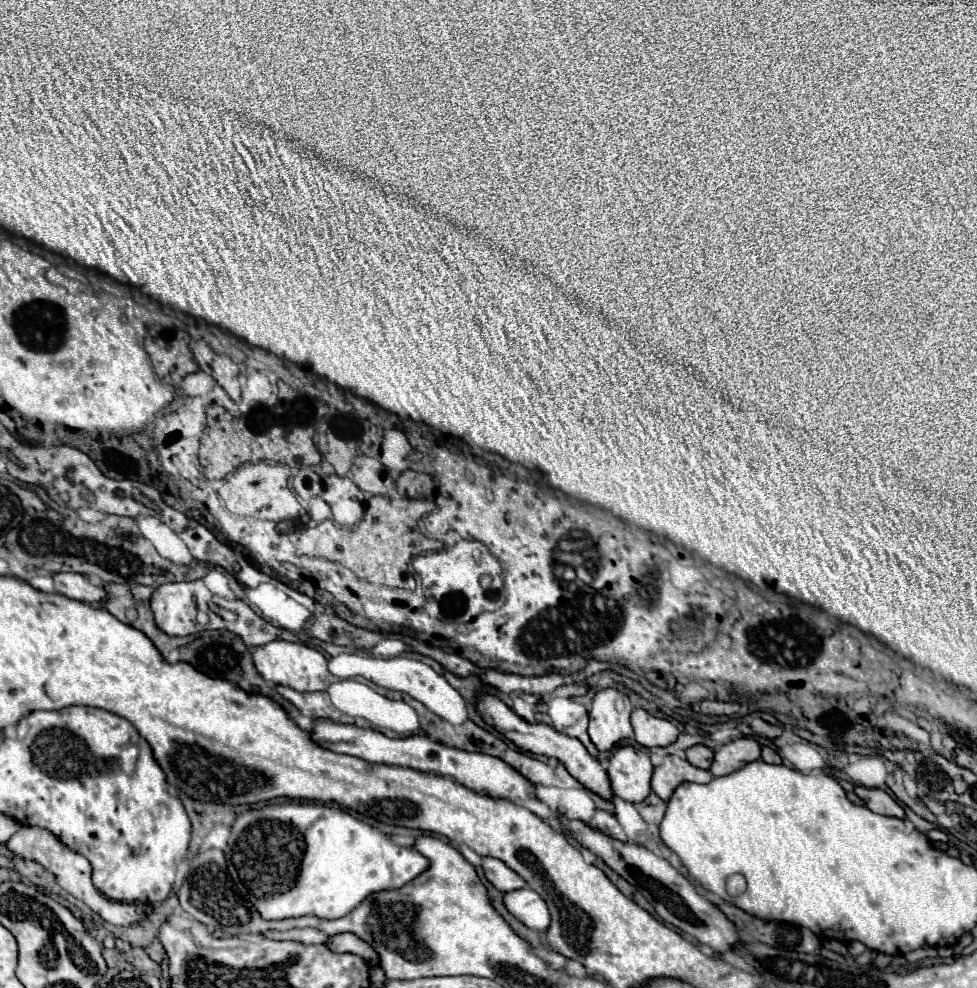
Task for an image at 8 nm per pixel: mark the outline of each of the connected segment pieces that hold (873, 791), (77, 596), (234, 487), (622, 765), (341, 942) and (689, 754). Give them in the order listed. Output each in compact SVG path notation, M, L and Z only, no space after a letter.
M856 786L854 788L856 796L860 796L866 806L876 812L876 814L884 814L884 816L896 816L896 818L904 818L904 810L902 806L884 790L880 788L864 788L864 786Z
M56 572L52 576L54 588L58 594L68 596L72 600L80 600L86 604L94 604L106 598L106 590L100 588L98 584L92 584L86 576L82 574L68 574L68 572Z
M268 462L248 464L240 466L234 474L230 474L220 486L218 494L226 502L228 510L234 514L258 520L292 520L300 512L300 502L290 488L290 478L292 472L288 466L268 464Z
M620 746L614 750L612 758L608 760L608 778L610 788L616 796L626 802L642 802L650 792L650 778L654 766L646 752L634 746Z
M336 934L336 936L328 938L326 946L332 952L350 952L350 954L362 956L370 966L374 966L378 962L378 954L374 952L374 948L354 934Z
M696 744L696 746L690 746L686 750L686 760L690 764L694 764L696 768L704 768L704 770L710 770L712 756L714 756L714 752L704 744Z

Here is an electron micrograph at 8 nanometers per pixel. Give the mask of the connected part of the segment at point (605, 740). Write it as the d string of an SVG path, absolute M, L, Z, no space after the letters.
M604 688L596 692L590 708L588 734L598 750L606 752L632 736L632 710L630 698L620 690Z

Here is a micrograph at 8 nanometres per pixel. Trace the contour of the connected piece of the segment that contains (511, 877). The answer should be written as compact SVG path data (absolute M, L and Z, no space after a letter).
M484 858L484 874L486 878L500 890L500 892L512 892L512 890L520 890L526 888L526 880L520 878L514 870L510 870L504 862L496 860L496 858Z

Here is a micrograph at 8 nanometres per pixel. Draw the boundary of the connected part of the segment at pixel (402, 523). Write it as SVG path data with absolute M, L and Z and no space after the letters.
M372 496L364 518L358 526L344 528L334 526L332 520L326 520L314 528L304 530L298 542L298 554L306 556L322 556L332 562L340 562L346 568L354 570L358 578L364 578L374 584L390 584L392 588L406 588L414 590L416 580L412 576L410 564L412 558L426 550L440 550L444 548L442 542L432 542L418 530L418 520L432 512L436 504L426 498L386 498L386 496Z

